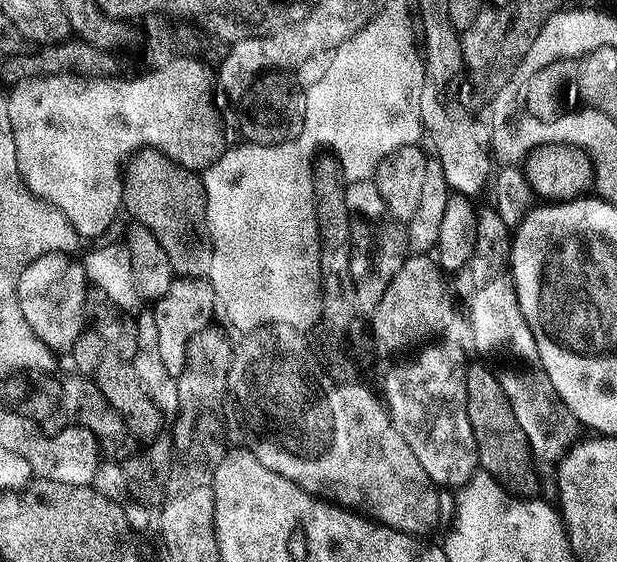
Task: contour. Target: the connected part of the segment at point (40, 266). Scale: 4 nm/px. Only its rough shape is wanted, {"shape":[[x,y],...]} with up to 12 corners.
{"shape":[[69,254],[32,258],[21,316],[53,352],[87,326],[89,283]]}

